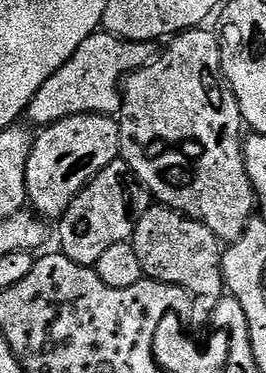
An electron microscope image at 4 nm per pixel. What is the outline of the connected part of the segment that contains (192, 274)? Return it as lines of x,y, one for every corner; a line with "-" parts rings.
151,204
136,224
132,245
145,277
184,288
194,300
203,298
206,302
217,303
223,297
224,246
214,235
212,228
204,228
204,224
170,210
167,206

